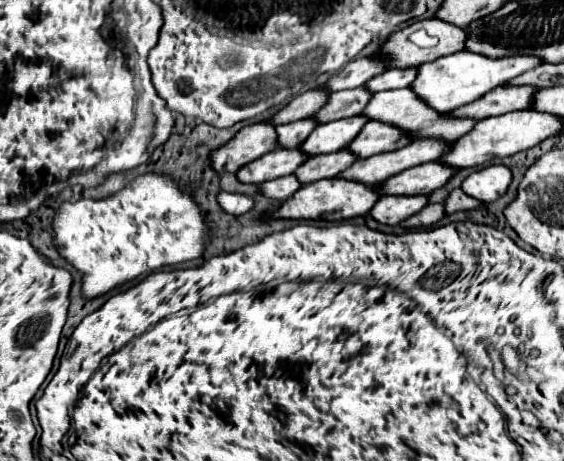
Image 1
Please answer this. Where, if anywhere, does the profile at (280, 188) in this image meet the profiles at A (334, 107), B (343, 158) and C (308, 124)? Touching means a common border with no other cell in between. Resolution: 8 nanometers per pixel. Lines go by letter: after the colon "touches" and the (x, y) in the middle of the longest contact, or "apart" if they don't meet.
A: apart
B: touches (297, 179)
C: apart

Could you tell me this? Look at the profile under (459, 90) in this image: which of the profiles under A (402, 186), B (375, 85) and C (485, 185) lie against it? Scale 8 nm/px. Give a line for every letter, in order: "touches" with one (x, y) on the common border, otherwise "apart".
A: apart
B: touches (414, 78)
C: apart

